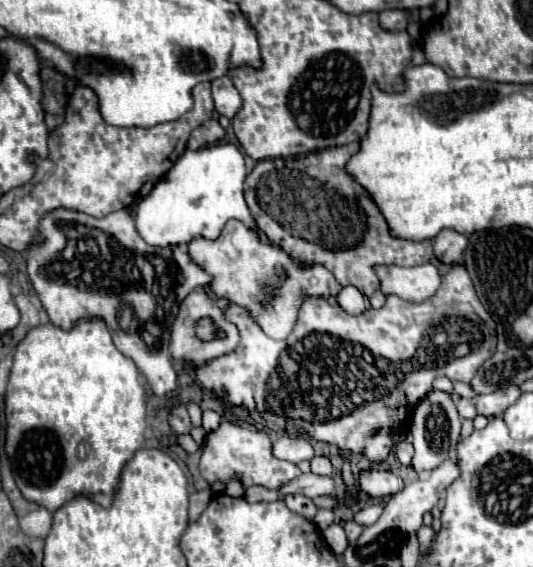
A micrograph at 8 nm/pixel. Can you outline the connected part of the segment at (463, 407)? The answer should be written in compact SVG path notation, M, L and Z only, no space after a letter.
M456 396L454 398L456 400L456 406L458 406L458 412L460 412L460 416L462 418L474 418L476 416L476 408L474 408L474 400L470 400L470 398L460 398L460 396Z

